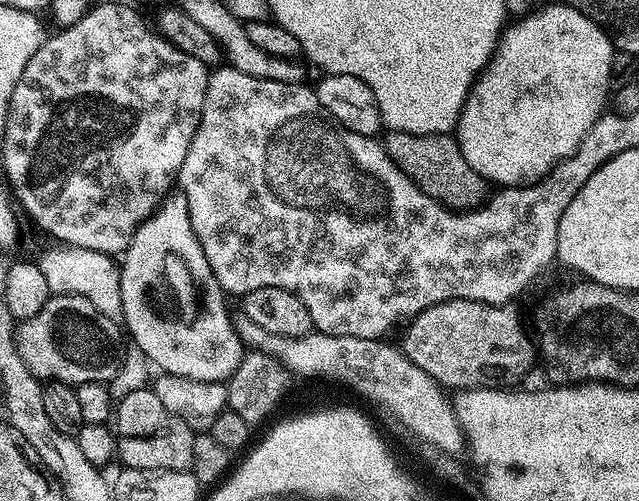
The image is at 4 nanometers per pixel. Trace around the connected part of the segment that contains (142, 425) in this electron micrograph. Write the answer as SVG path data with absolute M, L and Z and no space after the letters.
M145 387L138 391L130 391L130 395L119 398L114 413L116 417L117 415L125 416L124 443L122 439L125 466L137 469L161 469L162 471L191 470L194 430L186 423L182 423L182 419L170 415L166 407L162 407L155 388Z

